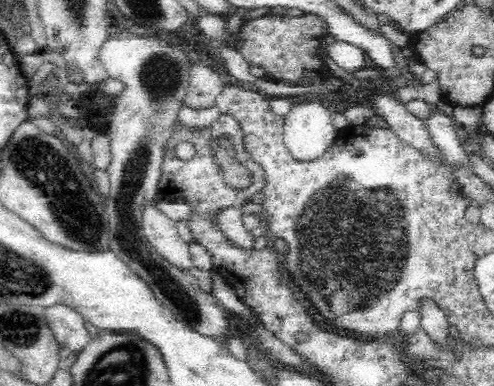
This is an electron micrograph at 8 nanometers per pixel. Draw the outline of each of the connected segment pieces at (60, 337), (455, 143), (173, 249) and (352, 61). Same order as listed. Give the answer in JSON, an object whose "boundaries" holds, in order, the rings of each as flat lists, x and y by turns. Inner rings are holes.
{"boundaries":[[[49,306,45,309,45,319,59,350,68,348,71,353,80,354,91,340,83,316,70,307]],[[434,112,426,121,436,140,436,145,442,149,445,157,448,160,455,160,455,162,459,160,459,162,467,163,466,152,452,127,453,119,446,114]],[[148,205,142,218,142,232,152,250,168,265,186,272,193,267,189,245,178,235,176,224]],[[336,39,332,44,322,44,320,57,329,56,342,70,355,74,368,64,369,56,361,46,356,46,347,40]]]}

